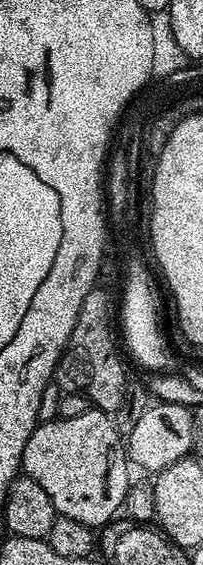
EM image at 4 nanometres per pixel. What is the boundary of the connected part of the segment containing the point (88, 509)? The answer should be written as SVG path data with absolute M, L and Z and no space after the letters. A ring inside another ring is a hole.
M90 407L82 415L74 415L74 419L57 416L55 421L37 424L24 448L22 469L26 476L34 479L46 491L59 516L99 527L106 524L116 512L121 512L130 484L128 465L130 466L130 458L115 420L103 409Z

